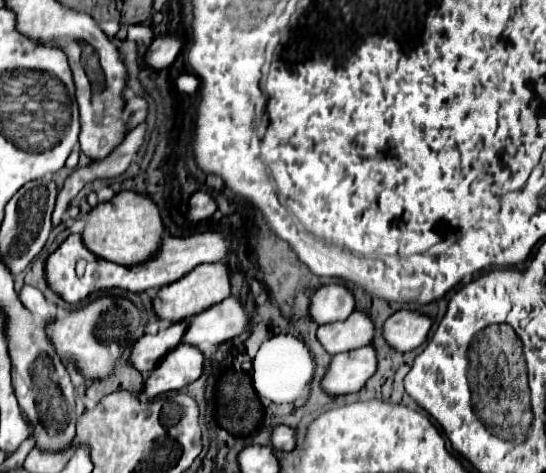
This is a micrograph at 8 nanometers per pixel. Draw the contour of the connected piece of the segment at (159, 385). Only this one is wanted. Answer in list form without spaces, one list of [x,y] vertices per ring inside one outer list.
[[[178,345],[158,361],[158,367],[142,383],[146,397],[156,397],[166,391],[178,391],[194,383],[202,375],[204,355],[192,345]]]

